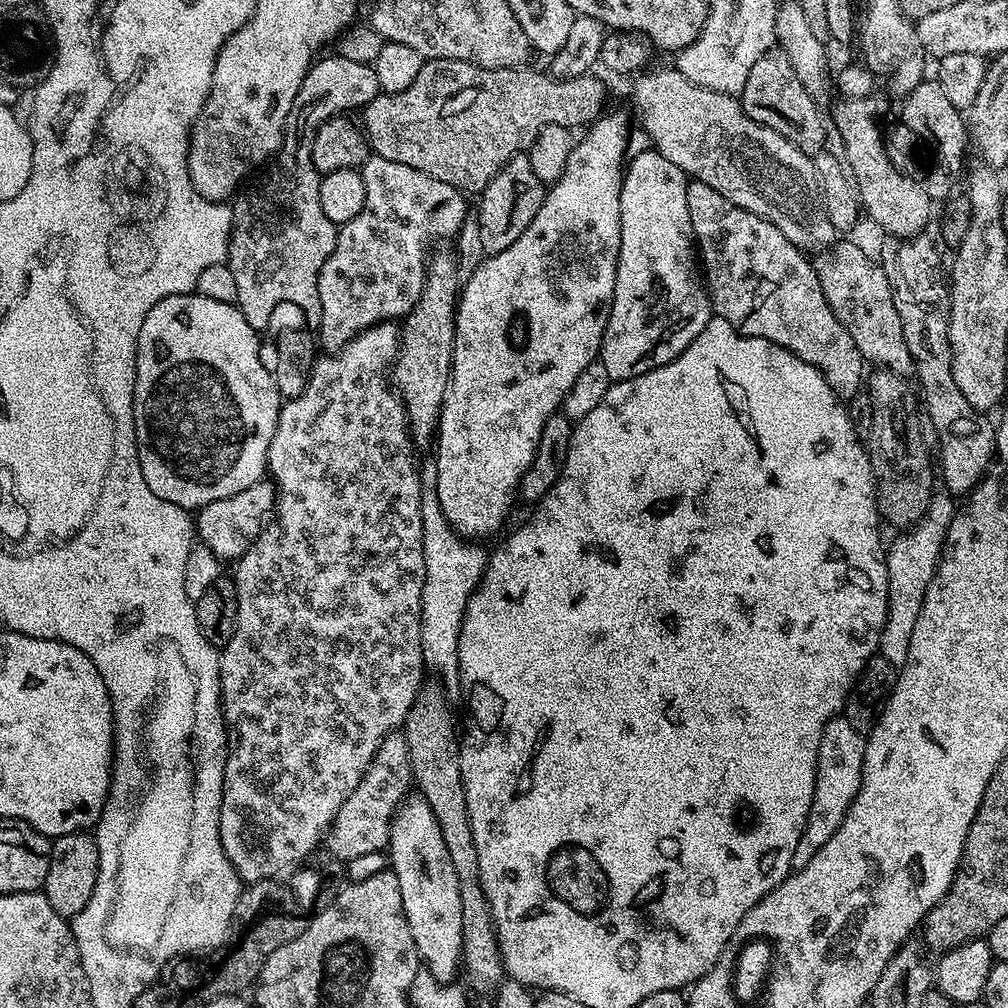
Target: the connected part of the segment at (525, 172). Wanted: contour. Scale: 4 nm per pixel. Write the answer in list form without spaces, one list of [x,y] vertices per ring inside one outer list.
[[[519,154],[510,157],[505,165],[498,170],[496,174],[488,181],[488,185],[484,191],[479,193],[480,209],[475,209],[474,220],[476,216],[476,236],[480,239],[480,244],[485,249],[487,255],[493,256],[502,250],[506,250],[508,246],[518,242],[518,238],[522,238],[522,234],[530,226],[530,222],[534,222],[534,214],[538,214],[538,210],[544,201],[546,185],[538,178],[538,174],[534,174],[534,169],[530,166],[527,155]]]

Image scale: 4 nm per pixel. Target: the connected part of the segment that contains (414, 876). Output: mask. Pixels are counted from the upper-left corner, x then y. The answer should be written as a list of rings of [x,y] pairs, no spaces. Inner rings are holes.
[[[418,794],[405,796],[392,818],[386,851],[390,857],[390,871],[398,878],[398,890],[402,890],[402,910],[416,943],[416,952],[436,980],[451,984],[457,979],[456,968],[458,972],[464,955],[462,898],[458,898],[454,862],[450,862],[438,818],[434,818],[434,810],[430,810],[426,798]]]

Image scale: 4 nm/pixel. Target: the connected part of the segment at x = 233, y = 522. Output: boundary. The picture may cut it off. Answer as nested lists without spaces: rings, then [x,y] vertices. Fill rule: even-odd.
[[[265,478],[254,482],[254,486],[246,486],[239,494],[230,494],[230,498],[218,498],[218,502],[210,502],[205,508],[199,509],[194,516],[194,532],[199,543],[209,548],[221,562],[235,562],[253,542],[258,539],[266,525],[273,519],[276,510],[276,485],[271,479]]]

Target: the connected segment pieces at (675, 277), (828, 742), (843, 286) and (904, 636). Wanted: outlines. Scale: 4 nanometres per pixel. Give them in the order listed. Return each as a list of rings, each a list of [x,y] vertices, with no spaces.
[[[655,150],[632,156],[624,169],[616,285],[598,357],[613,382],[669,364],[714,315],[710,293],[698,271],[686,207],[688,181],[681,168]]]
[[[843,715],[826,722],[818,746],[814,798],[810,802],[810,814],[804,823],[802,838],[798,838],[798,846],[794,846],[793,869],[806,866],[806,862],[810,862],[810,858],[814,858],[814,854],[818,854],[818,850],[834,838],[834,830],[842,826],[842,818],[846,818],[862,782],[865,743],[865,733],[854,730]]]
[[[844,238],[831,249],[830,254],[817,255],[814,267],[822,294],[826,294],[826,302],[830,302],[830,310],[834,310],[838,322],[846,326],[850,338],[854,338],[854,346],[858,346],[865,361],[869,365],[876,364],[872,366],[877,369],[907,377],[913,371],[912,355],[910,350],[906,350],[902,318],[898,318],[898,310],[894,310],[890,282],[879,263]]]
[[[942,488],[937,489],[928,504],[927,514],[920,523],[899,533],[897,535],[899,537],[887,547],[885,555],[888,582],[887,618],[880,635],[878,652],[897,668],[905,664],[909,653],[910,637],[920,617],[926,590],[933,581],[943,555],[945,536],[956,513],[956,502],[953,500],[955,499],[950,492]]]

